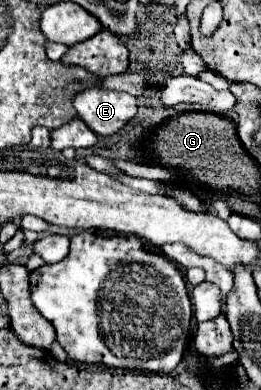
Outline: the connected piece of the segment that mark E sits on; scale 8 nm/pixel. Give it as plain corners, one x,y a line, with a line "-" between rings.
86,89
78,93
72,101
78,117
96,133
96,135
112,135
122,129
138,109
136,97
118,91
104,89

